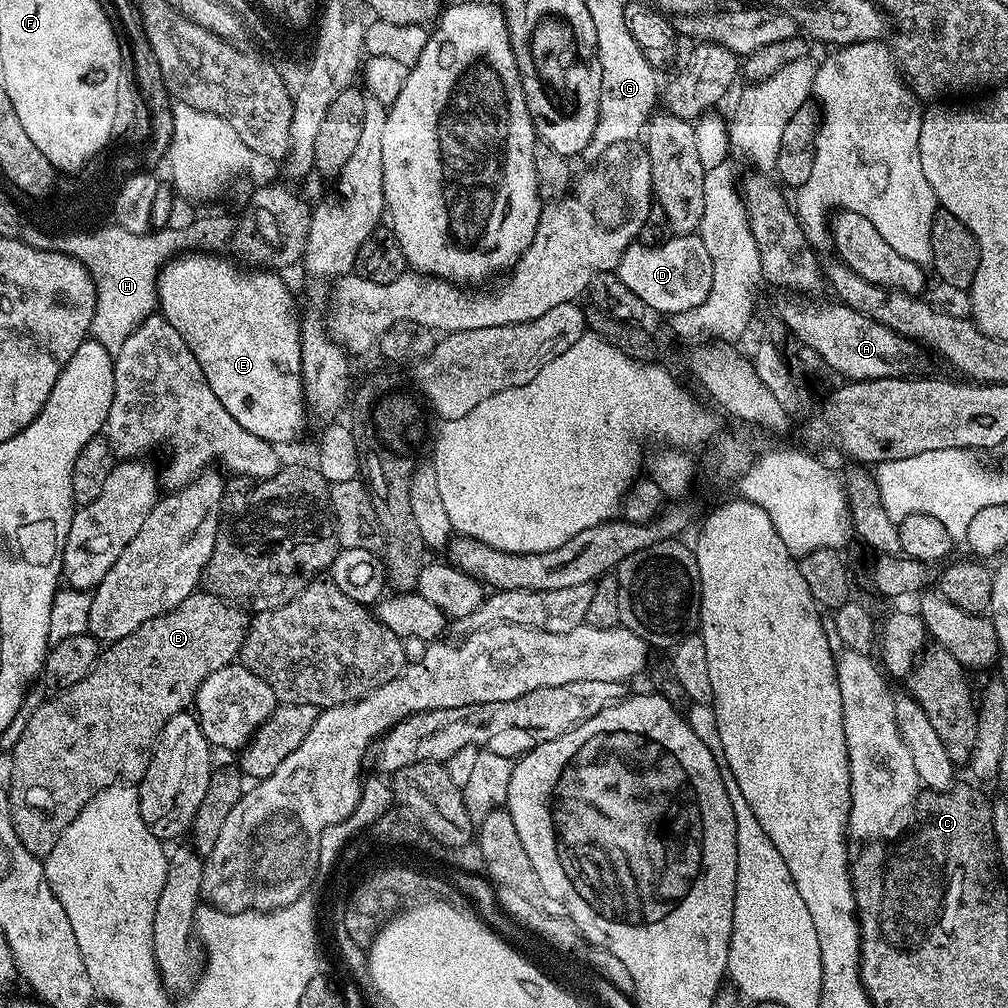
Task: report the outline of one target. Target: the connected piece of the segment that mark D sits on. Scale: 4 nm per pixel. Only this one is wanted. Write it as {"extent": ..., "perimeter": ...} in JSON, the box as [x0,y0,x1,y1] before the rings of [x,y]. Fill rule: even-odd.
{"extent":[614,234,714,314],"perimeter":[[[699,234],[673,235],[662,246],[653,248],[647,248],[639,242],[631,244],[622,254],[614,271],[622,278],[622,282],[626,282],[626,286],[630,286],[630,290],[634,290],[634,294],[638,294],[638,298],[642,298],[642,302],[653,313],[679,314],[694,310],[707,300],[714,277],[710,250],[706,250]]]}

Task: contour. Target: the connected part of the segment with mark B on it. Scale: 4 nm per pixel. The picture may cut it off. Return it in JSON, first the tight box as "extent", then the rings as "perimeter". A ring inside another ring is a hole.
{"extent":[6,590,250,858],"perimeter":[[[203,590],[191,592],[186,598],[186,602],[182,602],[174,610],[170,610],[158,618],[150,618],[150,622],[142,622],[138,626],[138,630],[134,630],[134,634],[126,634],[126,638],[111,641],[101,651],[95,666],[90,670],[90,674],[86,674],[86,678],[82,678],[82,682],[74,682],[74,686],[49,695],[33,710],[26,722],[26,730],[22,730],[22,738],[18,738],[18,742],[12,748],[13,780],[6,789],[8,802],[12,805],[12,825],[22,846],[26,846],[26,850],[30,850],[30,854],[41,858],[48,856],[50,850],[54,850],[54,846],[60,835],[66,830],[66,826],[70,826],[70,822],[74,822],[74,818],[78,818],[80,811],[88,805],[90,798],[94,798],[102,790],[115,784],[139,785],[140,779],[150,766],[152,749],[156,747],[156,740],[166,726],[166,722],[170,722],[170,718],[174,718],[174,714],[191,709],[196,699],[196,691],[202,686],[202,682],[206,682],[206,678],[210,678],[210,674],[214,674],[214,670],[222,670],[222,666],[233,663],[239,657],[240,648],[244,645],[250,623],[249,617],[247,615],[244,617],[244,615],[246,612],[243,607],[230,604],[227,600],[218,598],[214,594]]]}

